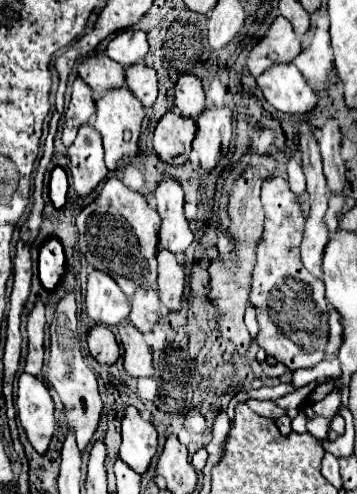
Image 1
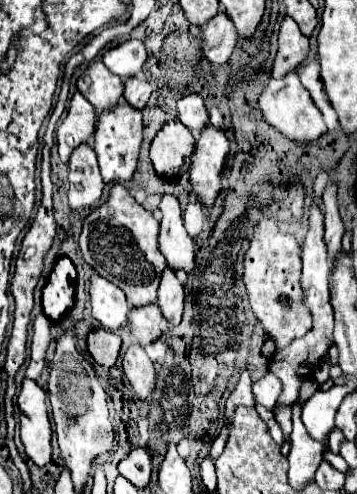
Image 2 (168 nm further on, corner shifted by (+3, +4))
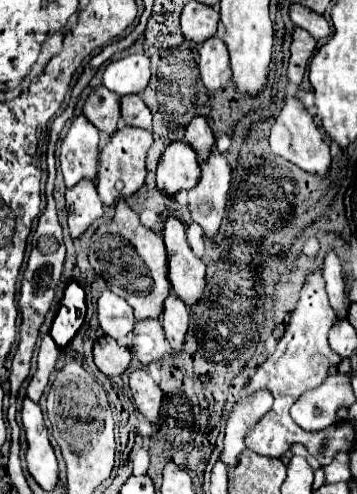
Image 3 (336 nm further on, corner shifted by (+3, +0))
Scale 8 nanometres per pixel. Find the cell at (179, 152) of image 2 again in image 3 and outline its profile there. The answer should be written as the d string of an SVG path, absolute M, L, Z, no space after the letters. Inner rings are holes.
M175 141L171 143L165 153L159 159L159 167L157 167L157 189L167 195L173 197L179 191L189 191L199 183L199 161L197 161L197 153L181 143Z

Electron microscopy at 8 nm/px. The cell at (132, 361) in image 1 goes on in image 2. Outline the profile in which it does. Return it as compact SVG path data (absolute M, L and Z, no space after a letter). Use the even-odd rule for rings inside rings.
M131 345L127 349L123 357L123 373L133 385L135 395L139 399L147 399L155 387L155 367L141 345Z

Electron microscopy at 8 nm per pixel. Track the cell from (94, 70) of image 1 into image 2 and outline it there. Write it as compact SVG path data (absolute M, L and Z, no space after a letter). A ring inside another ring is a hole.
M93 61L77 79L77 89L97 109L113 107L123 95L123 79L113 75L101 61Z

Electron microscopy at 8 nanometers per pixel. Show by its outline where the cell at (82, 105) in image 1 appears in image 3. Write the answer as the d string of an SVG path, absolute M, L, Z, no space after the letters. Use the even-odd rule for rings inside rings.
M79 115L73 119L59 153L61 173L67 187L81 179L95 179L99 165L99 131Z

